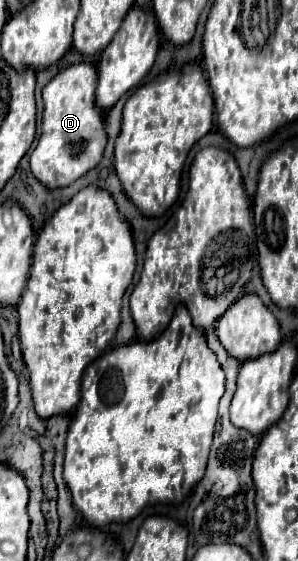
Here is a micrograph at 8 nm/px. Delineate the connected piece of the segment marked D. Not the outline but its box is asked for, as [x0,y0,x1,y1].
[31,62,107,188]

